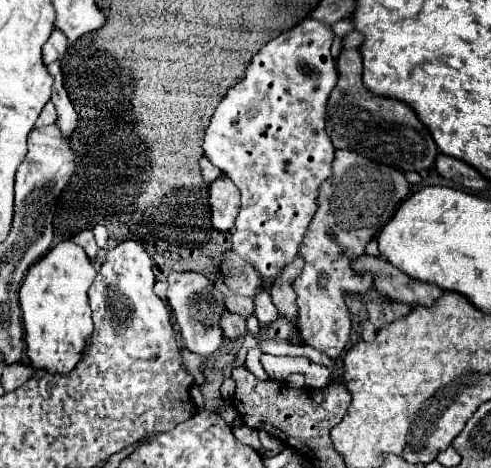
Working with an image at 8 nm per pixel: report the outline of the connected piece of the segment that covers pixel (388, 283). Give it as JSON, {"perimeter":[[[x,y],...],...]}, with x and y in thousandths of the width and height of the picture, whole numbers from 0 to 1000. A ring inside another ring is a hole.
{"perimeter":[[[733,545],[717,553],[717,575],[725,583],[758,583],[762,588],[762,613],[790,630],[802,647],[831,647],[831,652],[880,652],[888,635],[896,635],[900,618],[888,609],[855,605],[847,596],[835,596],[819,579],[811,579],[798,562],[790,562],[778,549],[754,549]]]}

